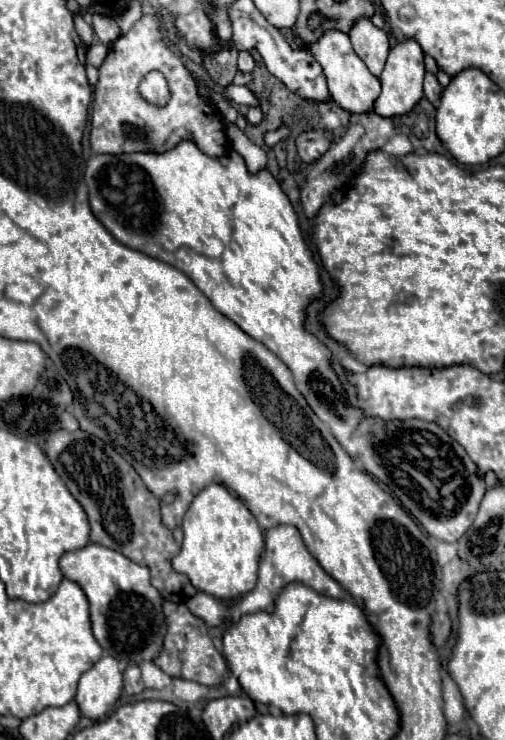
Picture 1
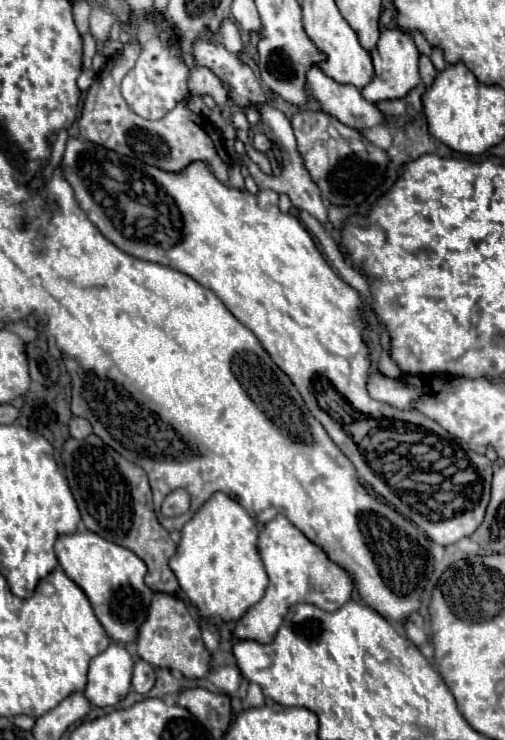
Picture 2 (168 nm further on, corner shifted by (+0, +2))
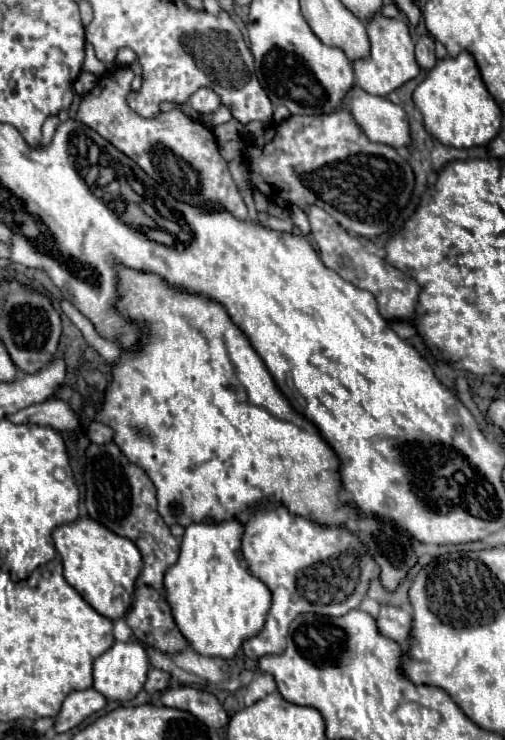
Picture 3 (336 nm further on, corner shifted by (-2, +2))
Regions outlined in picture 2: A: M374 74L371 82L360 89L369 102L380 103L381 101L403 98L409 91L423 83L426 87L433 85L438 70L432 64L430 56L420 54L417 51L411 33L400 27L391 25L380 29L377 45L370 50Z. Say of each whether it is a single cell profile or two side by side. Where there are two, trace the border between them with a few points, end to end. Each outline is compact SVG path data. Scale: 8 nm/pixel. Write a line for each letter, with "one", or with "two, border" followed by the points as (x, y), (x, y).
A: two, border (420, 54), (418, 58), (418, 73), (422, 82)

